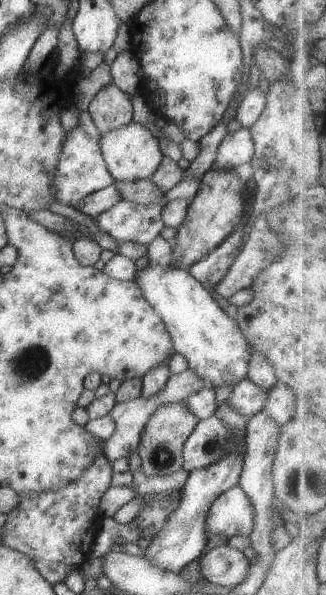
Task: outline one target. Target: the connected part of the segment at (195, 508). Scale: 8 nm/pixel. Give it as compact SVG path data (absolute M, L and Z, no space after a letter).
M236 442L236 448L230 448L230 454L222 456L220 462L208 464L208 466L198 468L198 470L188 474L186 483L179 490L176 508L168 514L166 524L152 538L148 547L145 548L142 558L146 558L150 564L158 566L160 570L176 573L179 573L182 566L198 558L208 541L204 522L206 522L210 504L216 499L216 496L219 496L230 486L235 486L238 482L245 452L244 446L243 442Z

